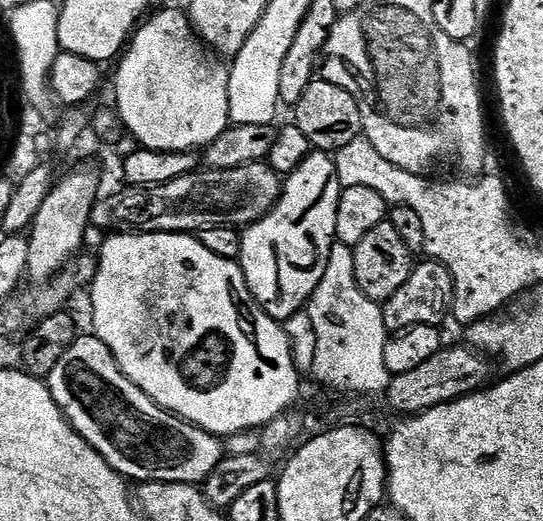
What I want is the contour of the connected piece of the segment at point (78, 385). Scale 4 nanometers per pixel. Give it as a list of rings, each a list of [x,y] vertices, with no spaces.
[[[94,334],[81,335],[73,342],[49,372],[46,383],[72,428],[126,480],[200,486],[225,459],[226,451],[217,437],[158,407],[130,383]]]

